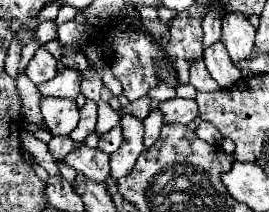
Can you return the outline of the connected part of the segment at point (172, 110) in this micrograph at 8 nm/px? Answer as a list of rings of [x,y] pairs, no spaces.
[[[181,97],[159,103],[159,111],[163,113],[167,123],[183,123],[183,125],[189,125],[199,115],[197,101],[195,99],[181,99]]]

